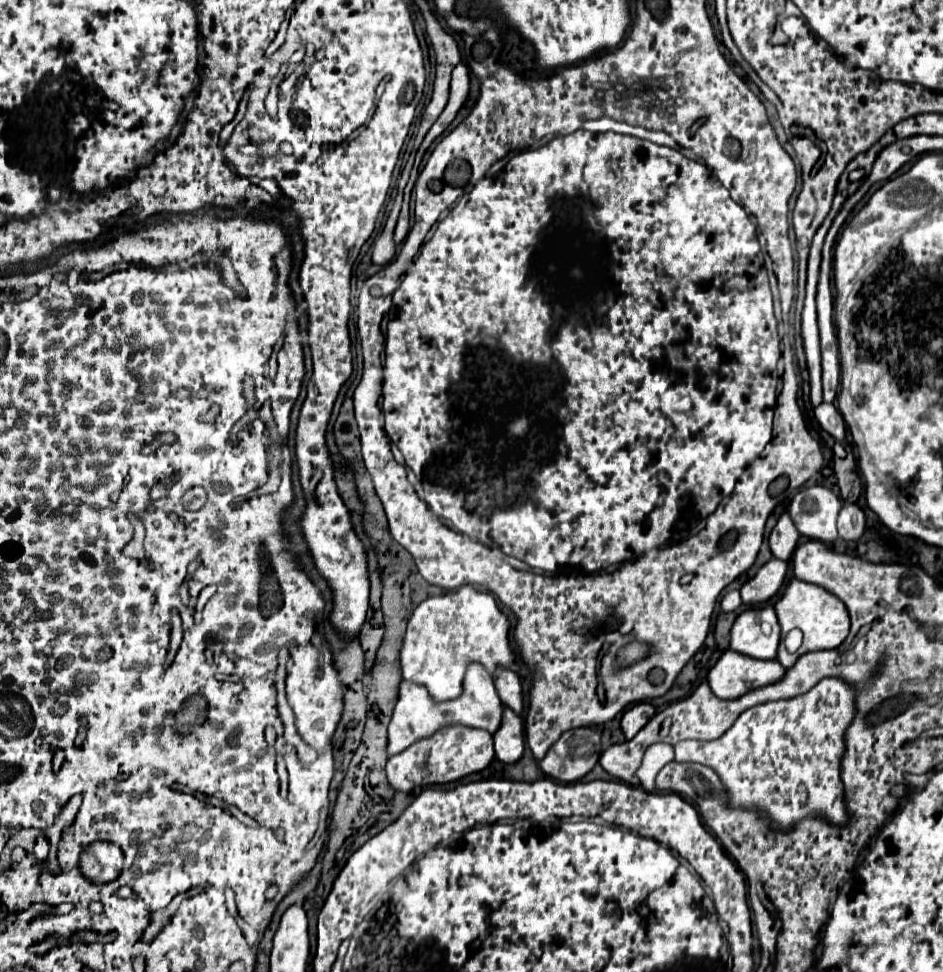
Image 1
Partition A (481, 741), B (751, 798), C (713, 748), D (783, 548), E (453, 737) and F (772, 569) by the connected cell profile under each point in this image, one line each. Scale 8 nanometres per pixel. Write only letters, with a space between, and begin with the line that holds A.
A E
B C
D
F

